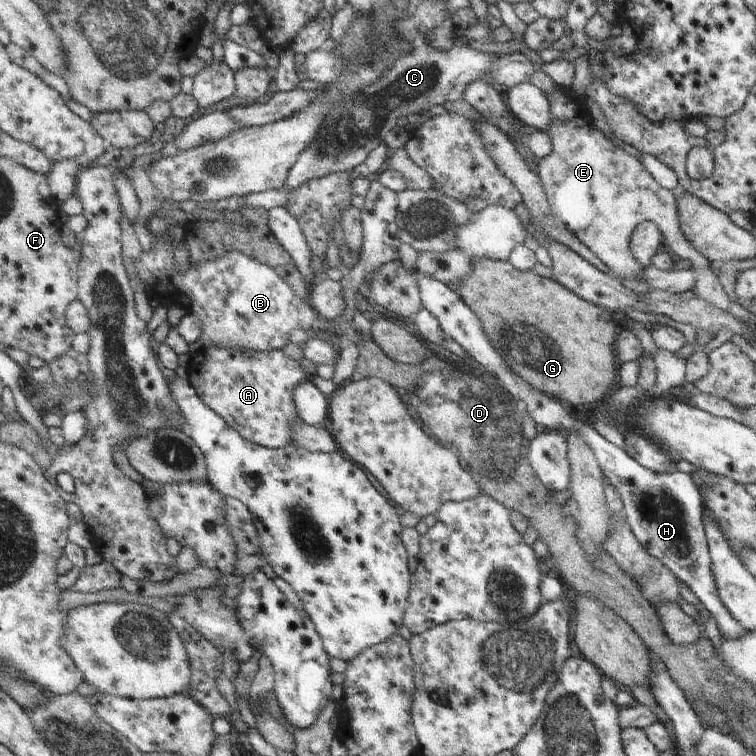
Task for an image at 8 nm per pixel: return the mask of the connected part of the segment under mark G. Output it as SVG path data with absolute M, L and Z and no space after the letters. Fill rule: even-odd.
M473 258L471 262L473 272L459 282L458 293L475 311L495 350L503 354L509 370L568 409L589 408L600 402L613 388L617 372L613 342L619 328L613 314L575 296L553 278L541 277L533 270L515 270L507 260Z

